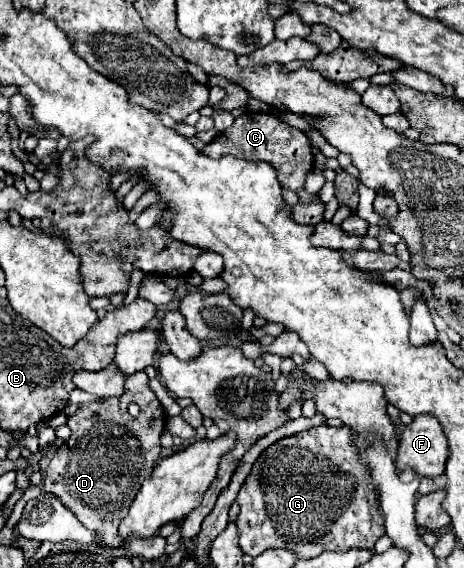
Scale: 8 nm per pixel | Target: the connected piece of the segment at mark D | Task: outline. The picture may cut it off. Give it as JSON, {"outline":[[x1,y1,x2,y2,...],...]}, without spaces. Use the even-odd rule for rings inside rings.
{"outline":[[144,370,128,376,128,384,124,390,124,396,118,398,104,398,100,404,80,404,80,410,68,418,68,426,72,428,72,436,56,450,56,456,50,460,44,476,44,490,60,496,64,504,76,514,76,518,96,536,102,540,106,548,120,548,122,540,118,536,118,526,122,518,128,514,128,508,140,490,140,484,146,480,146,476,152,472,160,458,160,436,166,426,166,412,156,398,156,394,148,386,148,376],[128,404,138,404,140,414,138,418,132,418,128,414]]}

